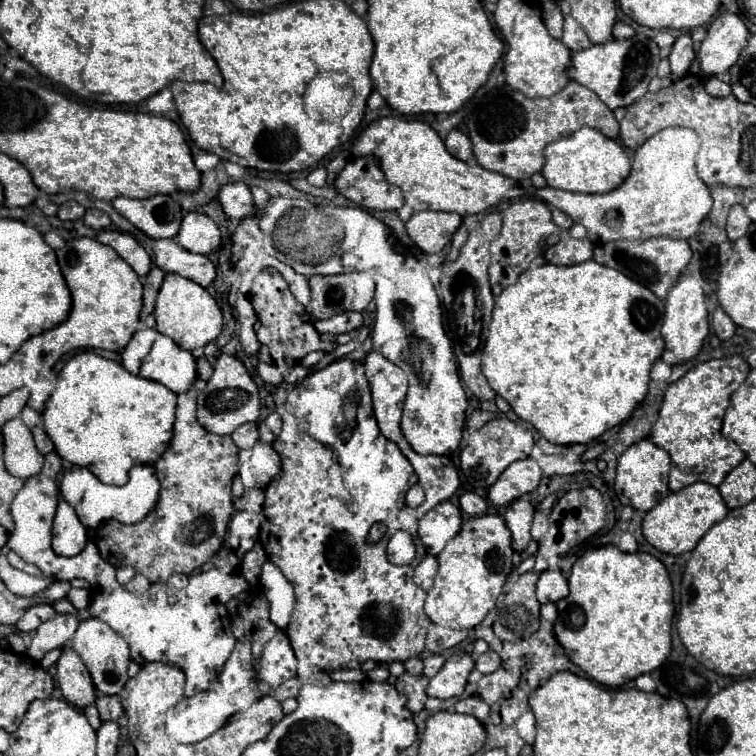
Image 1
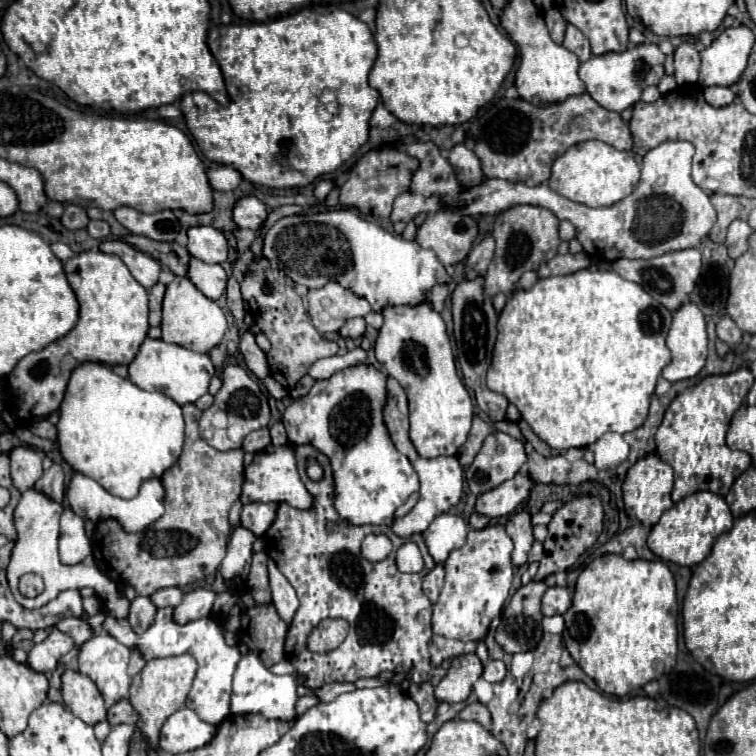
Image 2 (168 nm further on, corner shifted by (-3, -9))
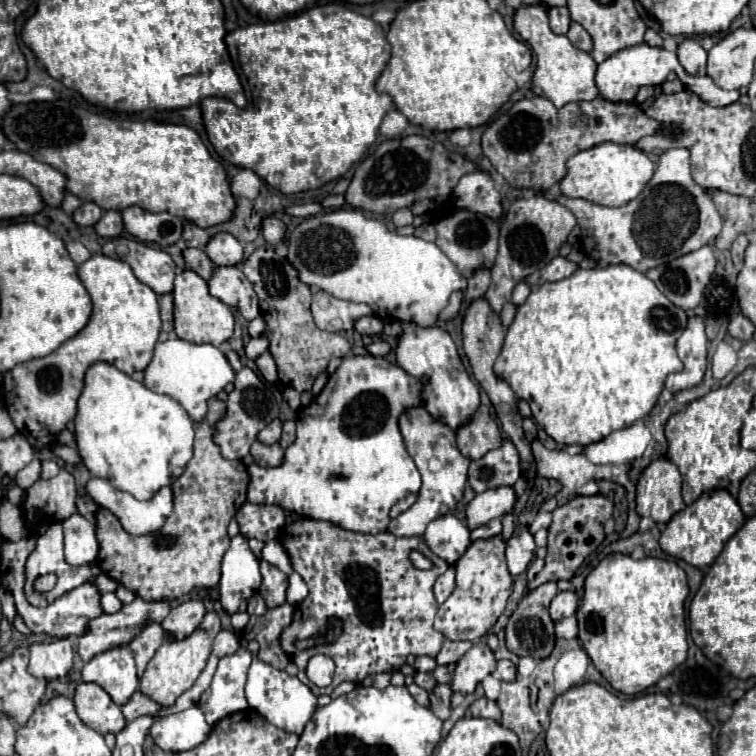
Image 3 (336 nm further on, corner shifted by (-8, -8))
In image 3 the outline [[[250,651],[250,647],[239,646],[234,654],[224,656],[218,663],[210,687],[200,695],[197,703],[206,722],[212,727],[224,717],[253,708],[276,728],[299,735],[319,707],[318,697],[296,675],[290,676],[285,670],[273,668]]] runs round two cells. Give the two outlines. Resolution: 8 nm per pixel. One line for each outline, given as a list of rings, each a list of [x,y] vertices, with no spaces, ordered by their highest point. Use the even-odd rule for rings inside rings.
[[[239,646],[234,654],[224,656],[218,663],[210,687],[200,695],[197,705],[211,727],[224,717],[249,709],[245,685],[255,655],[250,651],[250,647]]]
[[[254,655],[251,666],[247,672],[245,695],[249,708],[253,708],[276,728],[299,735],[305,730],[316,712],[318,697],[297,676],[290,676],[285,670],[273,668],[270,664],[262,662]]]

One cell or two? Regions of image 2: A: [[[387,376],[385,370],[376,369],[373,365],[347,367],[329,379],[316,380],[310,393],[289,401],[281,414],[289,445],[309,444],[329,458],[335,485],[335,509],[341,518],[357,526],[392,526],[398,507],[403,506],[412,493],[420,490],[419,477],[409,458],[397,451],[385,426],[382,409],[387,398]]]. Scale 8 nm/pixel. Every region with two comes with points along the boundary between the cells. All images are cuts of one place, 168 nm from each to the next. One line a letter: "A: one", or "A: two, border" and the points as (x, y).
A: one

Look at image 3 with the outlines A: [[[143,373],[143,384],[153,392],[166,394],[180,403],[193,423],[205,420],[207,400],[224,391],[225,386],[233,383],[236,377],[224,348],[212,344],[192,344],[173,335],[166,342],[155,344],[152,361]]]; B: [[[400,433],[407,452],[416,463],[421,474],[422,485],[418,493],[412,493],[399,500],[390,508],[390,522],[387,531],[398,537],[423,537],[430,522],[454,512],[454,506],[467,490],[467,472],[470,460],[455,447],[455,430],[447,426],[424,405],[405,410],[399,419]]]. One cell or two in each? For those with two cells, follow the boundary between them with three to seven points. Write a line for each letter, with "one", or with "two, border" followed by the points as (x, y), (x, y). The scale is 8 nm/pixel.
A: one
B: two, border (417, 493), (415, 500), (405, 510), (390, 519)

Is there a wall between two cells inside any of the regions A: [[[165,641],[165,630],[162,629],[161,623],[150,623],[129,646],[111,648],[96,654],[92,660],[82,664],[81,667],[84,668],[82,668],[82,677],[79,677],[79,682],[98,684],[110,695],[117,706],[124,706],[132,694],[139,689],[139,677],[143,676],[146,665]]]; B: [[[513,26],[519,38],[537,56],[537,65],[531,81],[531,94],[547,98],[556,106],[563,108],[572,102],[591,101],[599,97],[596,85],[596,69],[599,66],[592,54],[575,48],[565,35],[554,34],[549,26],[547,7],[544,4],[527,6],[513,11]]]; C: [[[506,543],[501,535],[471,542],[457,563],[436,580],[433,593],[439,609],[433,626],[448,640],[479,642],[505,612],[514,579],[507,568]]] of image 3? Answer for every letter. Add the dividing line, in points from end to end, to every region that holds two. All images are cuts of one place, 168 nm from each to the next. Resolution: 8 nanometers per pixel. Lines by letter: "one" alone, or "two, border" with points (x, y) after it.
A: two, border (129, 646), (134, 662), (138, 677)
B: one
C: two, border (455, 565), (455, 587), (440, 605)

